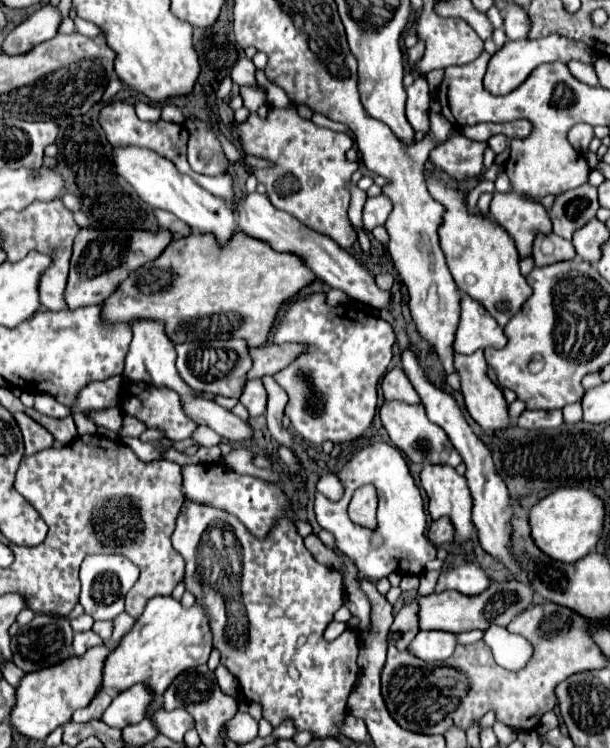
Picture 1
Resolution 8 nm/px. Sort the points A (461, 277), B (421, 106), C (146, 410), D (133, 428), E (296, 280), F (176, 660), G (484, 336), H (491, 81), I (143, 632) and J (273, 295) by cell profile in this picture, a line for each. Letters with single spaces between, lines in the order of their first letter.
A
B
C
D
E J
F I
G
H

